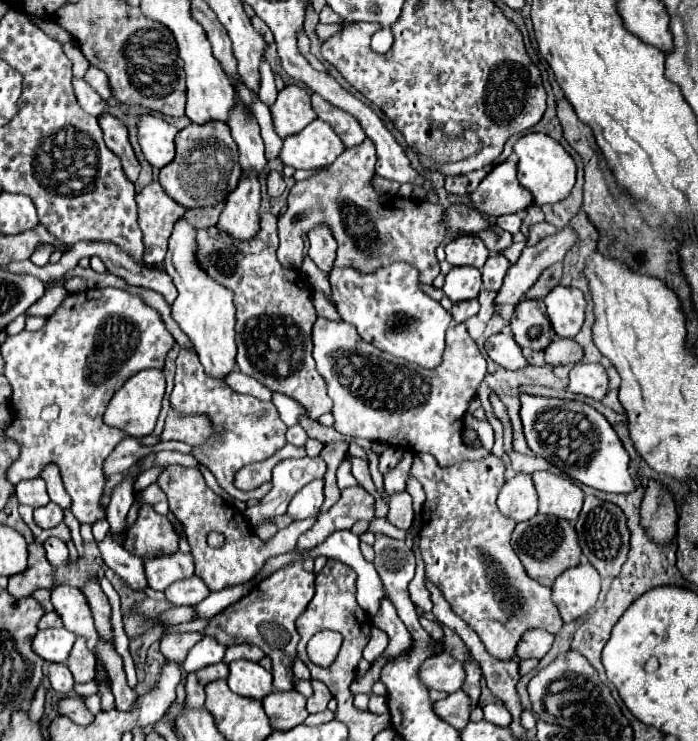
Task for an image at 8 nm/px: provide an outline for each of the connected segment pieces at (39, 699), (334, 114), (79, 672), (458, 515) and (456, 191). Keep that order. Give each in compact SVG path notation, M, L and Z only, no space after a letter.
M43 685L37 689L33 701L31 701L31 707L29 707L29 719L31 721L37 721L43 717L43 703L45 703L45 689Z
M317 93L311 95L311 103L313 103L313 109L315 109L317 117L321 121L327 121L335 129L335 133L343 139L345 149L351 149L351 147L357 147L359 143L363 143L363 139L367 135L363 135L363 129L359 127L359 121L353 119L351 113L339 111L339 107L333 107L331 103L327 103Z
M79 637L75 641L75 645L73 645L73 649L71 649L69 659L67 659L67 667L71 669L75 683L89 683L89 681L93 681L93 677L95 677L95 663L97 663L95 655L87 649L85 639Z
M413 455L413 465L409 477L415 477L427 495L425 509L421 513L423 527L421 535L421 555L425 561L425 577L427 581L441 587L443 597L451 605L457 617L461 617L469 627L475 629L485 649L499 661L511 661L515 657L517 643L521 635L531 627L541 627L549 633L556 635L563 625L555 603L551 601L551 589L531 579L519 557L515 555L509 539L511 531L515 529L515 521L503 517L495 505L497 493L505 483L505 467L503 461L497 457L487 457L477 463L463 461L451 467L439 467L431 455Z
M465 175L445 177L445 189L447 189L447 193L451 193L451 195L463 197L463 195L467 193L467 185L469 185L469 179L467 179Z

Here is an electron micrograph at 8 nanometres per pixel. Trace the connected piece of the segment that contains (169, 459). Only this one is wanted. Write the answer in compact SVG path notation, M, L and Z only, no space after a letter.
M159 451L155 457L155 467L169 467L171 463L189 463L189 467L199 467L193 455L183 455L177 451Z

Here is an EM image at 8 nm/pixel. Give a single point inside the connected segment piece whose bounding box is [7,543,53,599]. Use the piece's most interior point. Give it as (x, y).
(39, 574)

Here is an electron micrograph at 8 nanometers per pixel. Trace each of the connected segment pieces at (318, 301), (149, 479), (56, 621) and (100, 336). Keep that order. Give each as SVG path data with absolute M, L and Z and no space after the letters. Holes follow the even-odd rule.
M321 291L313 292L311 301L318 316L327 317L327 319L333 319L333 321L341 321L339 313L335 311L335 307L331 307L324 293L321 293Z
M147 469L147 471L139 473L139 477L137 477L137 481L135 481L135 493L137 493L137 491L143 491L143 489L149 487L151 483L155 483L161 471L163 471L163 469L159 469L159 471L157 471L157 469Z
M55 611L45 613L41 617L41 621L39 621L39 629L49 629L49 627L63 627L63 623L61 623L61 619L59 619L59 615Z
M109 287L109 293L107 293L107 289L85 289L85 291L81 291L81 293L69 295L69 297L63 301L63 305L47 319L47 325L45 325L43 329L33 331L33 333L21 331L21 333L17 333L17 335L9 335L9 337L1 343L1 355L3 355L3 361L5 361L5 365L3 365L3 375L7 377L9 385L13 387L11 409L13 409L13 415L17 415L17 417L15 417L13 423L7 427L5 435L7 435L7 439L15 439L15 443L19 443L21 453L19 453L19 459L17 459L15 463L11 463L11 467L7 469L7 481L11 481L13 485L17 485L17 483L23 481L23 479L39 477L43 465L55 463L55 465L59 465L59 469L61 469L61 479L63 479L65 491L67 491L69 497L71 497L71 511L73 511L73 515L77 517L77 521L79 521L79 523L93 523L93 521L105 517L105 511L101 509L101 503L99 503L101 493L103 493L103 485L105 485L105 475L103 475L103 469L101 469L101 467L103 467L105 457L115 449L115 445L125 437L125 433L123 433L121 429L115 429L115 427L105 425L105 423L103 423L103 411L105 411L109 399L113 397L113 393L115 393L131 375L135 375L135 373L139 373L139 371L143 371L143 369L165 369L167 355L169 355L169 351L171 351L173 347L175 347L175 339L173 339L173 335L165 329L165 323L161 321L159 313L157 313L155 309L147 307L137 295L129 295L127 291L121 291L121 289L115 289L115 287ZM43 407L45 407L45 413L51 413L51 421L45 421L45 419L41 417L41 409L43 409Z

